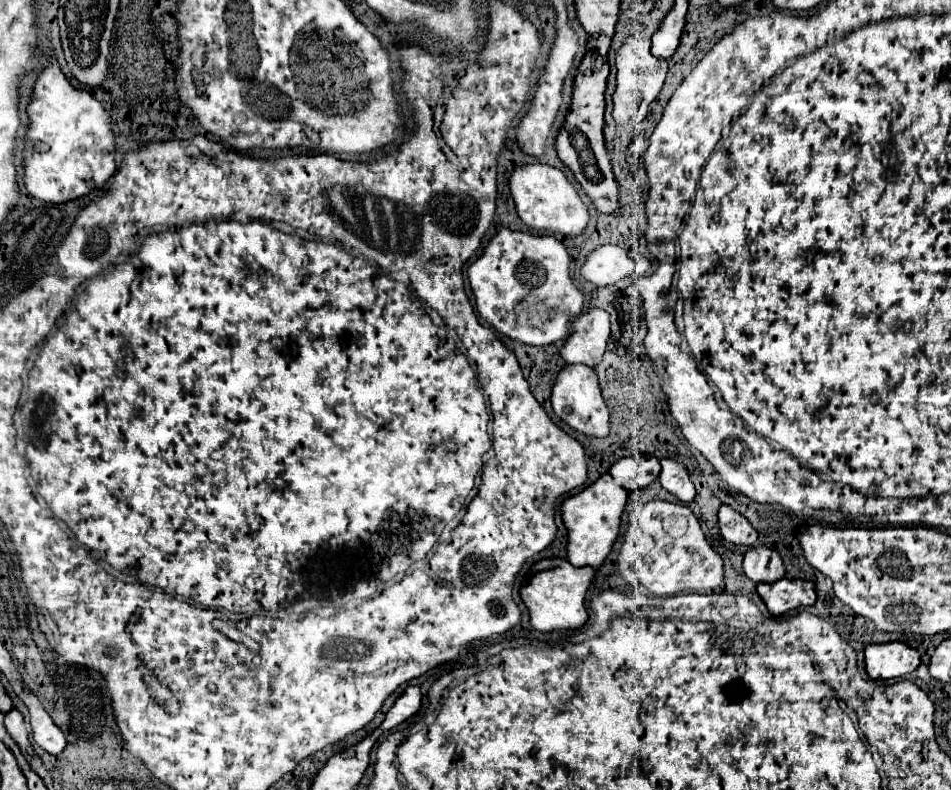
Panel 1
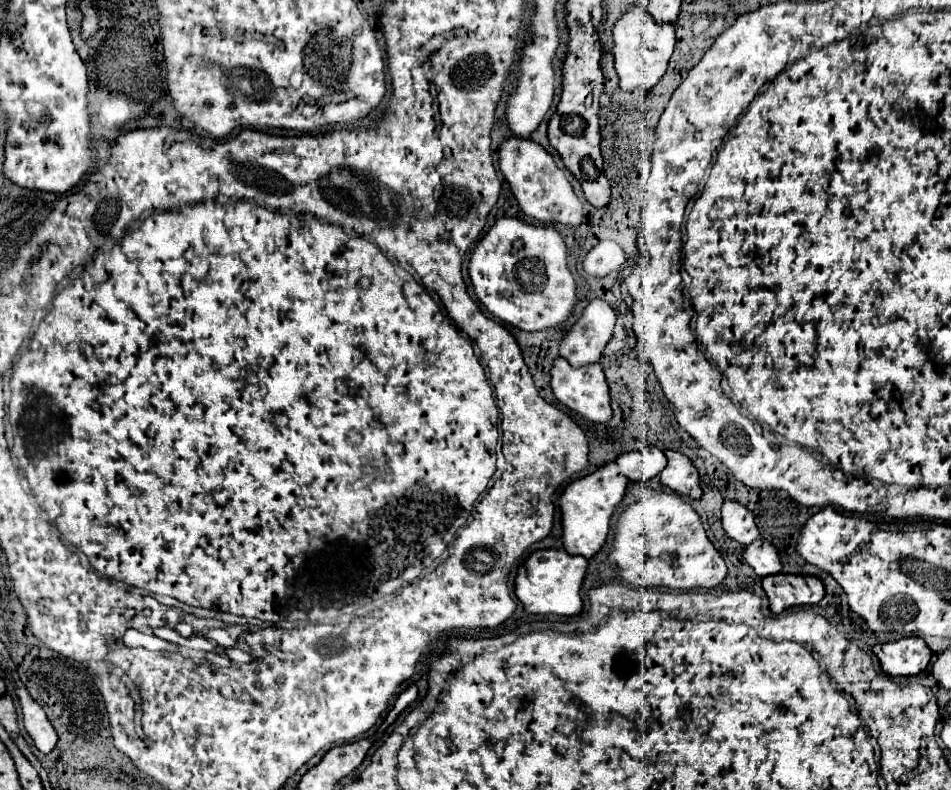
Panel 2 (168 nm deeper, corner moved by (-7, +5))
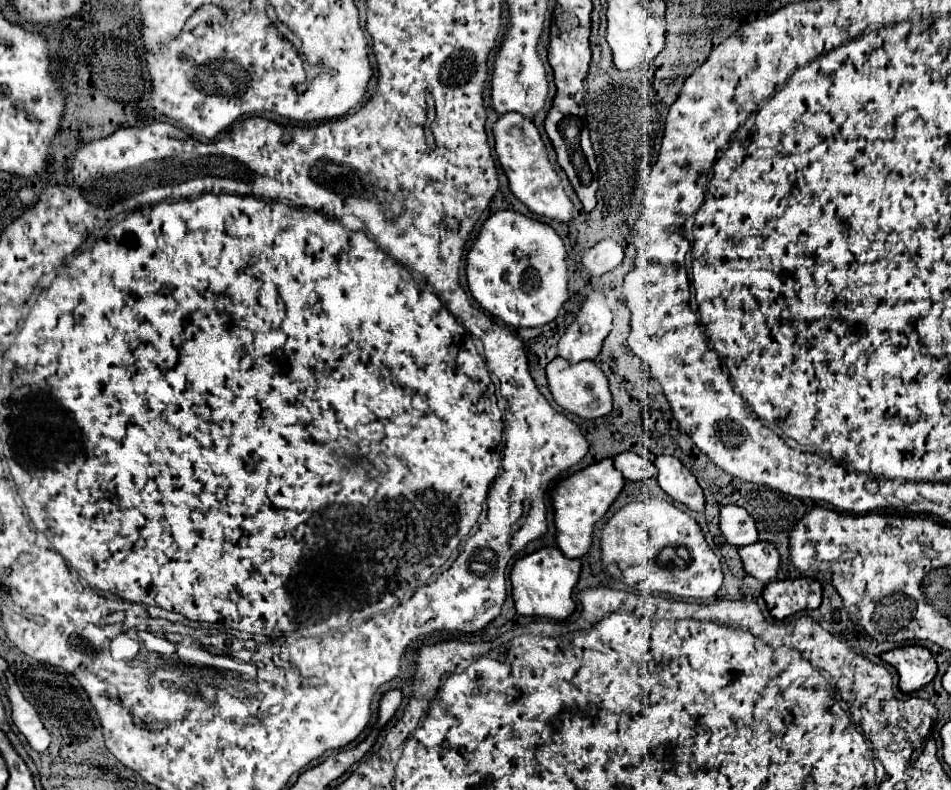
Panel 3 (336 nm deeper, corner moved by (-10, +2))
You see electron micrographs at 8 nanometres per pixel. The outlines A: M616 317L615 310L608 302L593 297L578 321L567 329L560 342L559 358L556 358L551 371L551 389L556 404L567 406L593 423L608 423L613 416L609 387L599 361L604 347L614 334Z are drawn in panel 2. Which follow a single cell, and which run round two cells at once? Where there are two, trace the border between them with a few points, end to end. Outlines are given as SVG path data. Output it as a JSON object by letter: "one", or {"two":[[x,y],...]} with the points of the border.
{"A":{"two":[[559,357],[563,357],[576,367],[593,362],[598,363]]}}

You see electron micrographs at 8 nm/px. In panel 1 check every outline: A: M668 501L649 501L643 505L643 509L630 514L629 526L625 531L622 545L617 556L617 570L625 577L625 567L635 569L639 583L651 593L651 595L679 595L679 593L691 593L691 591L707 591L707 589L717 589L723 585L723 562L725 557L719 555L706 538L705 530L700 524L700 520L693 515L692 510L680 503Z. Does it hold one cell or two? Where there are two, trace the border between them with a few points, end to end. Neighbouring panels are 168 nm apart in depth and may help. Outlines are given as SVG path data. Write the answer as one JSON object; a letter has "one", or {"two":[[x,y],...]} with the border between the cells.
{"A":"one"}

